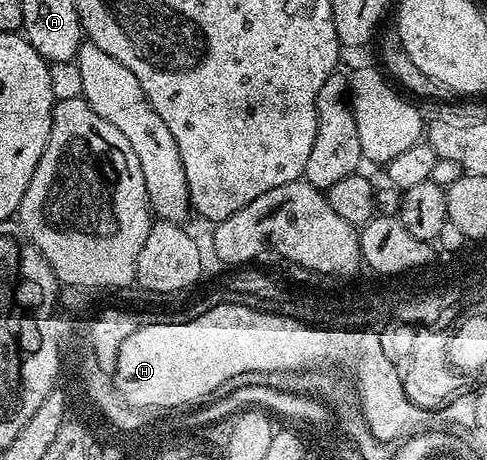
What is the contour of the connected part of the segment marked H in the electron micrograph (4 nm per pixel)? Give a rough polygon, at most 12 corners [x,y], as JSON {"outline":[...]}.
{"outline":[[249,305],[141,326],[121,387],[177,407],[258,368],[349,360],[379,436],[413,413],[373,331]]}

